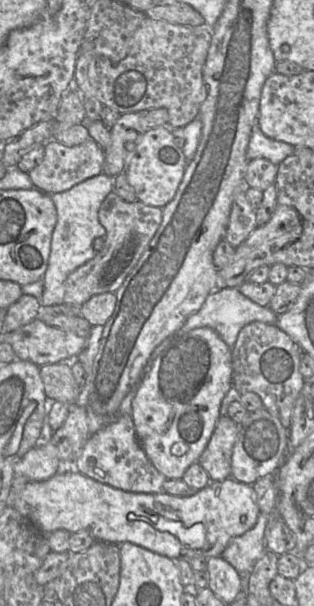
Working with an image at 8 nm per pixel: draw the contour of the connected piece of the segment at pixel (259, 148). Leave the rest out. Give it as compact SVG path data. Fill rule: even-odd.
M255 125L252 129L246 156L248 161L255 158L265 158L278 166L294 151L293 145L267 137L258 125Z

